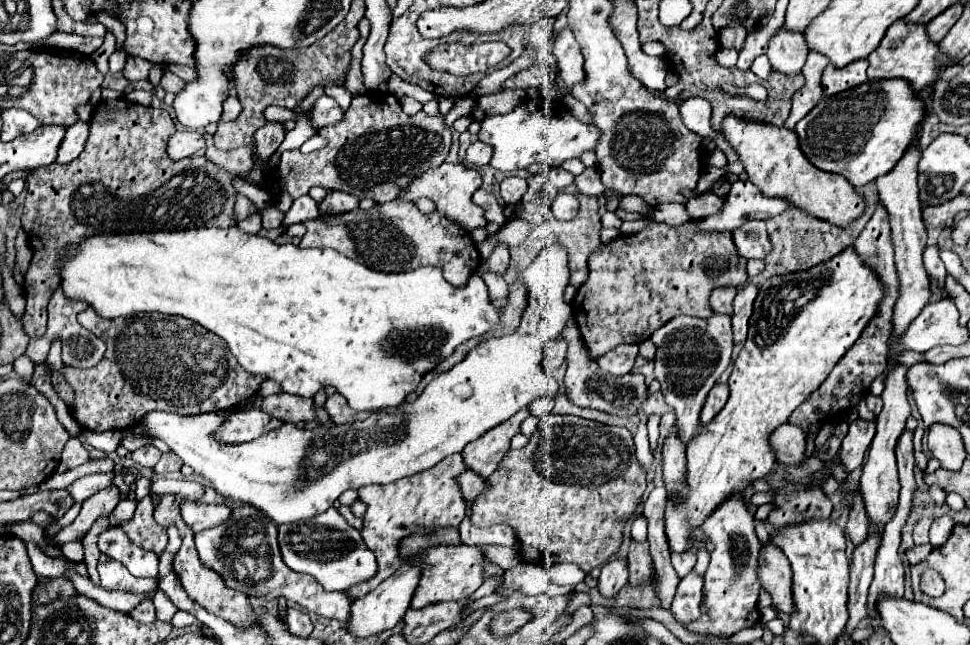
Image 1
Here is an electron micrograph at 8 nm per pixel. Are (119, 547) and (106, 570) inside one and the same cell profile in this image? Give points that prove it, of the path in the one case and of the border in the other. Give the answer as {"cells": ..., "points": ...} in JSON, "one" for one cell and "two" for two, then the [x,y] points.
{"cells":"two","points":[[111,559],[114,559],[115,561],[122,563],[129,570],[129,573],[131,573],[131,575],[134,575],[135,577],[151,578],[158,580]]}

